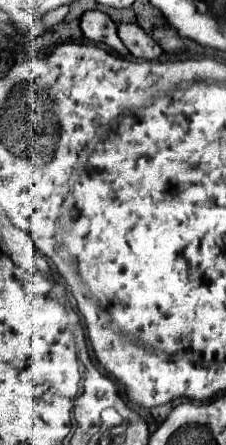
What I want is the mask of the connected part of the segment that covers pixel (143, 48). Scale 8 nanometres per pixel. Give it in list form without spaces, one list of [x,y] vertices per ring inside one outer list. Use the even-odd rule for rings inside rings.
[[[118,24],[118,36],[136,58],[152,60],[162,54],[158,42],[154,42],[138,24]]]

